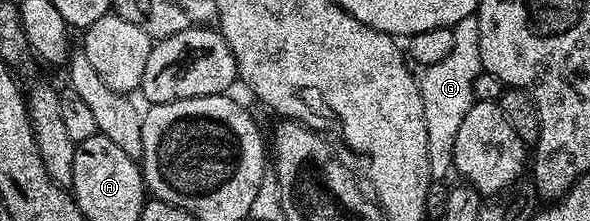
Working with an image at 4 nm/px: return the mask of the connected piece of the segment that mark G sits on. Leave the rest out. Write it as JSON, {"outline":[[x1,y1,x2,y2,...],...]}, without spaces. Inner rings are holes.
{"outline":[[472,16,461,20,453,27,453,52,441,60,441,64,433,64,422,71,418,79,421,100,425,104,425,132,427,133,427,143,429,144,429,168,432,179,443,180,452,173,455,161,453,160,453,144,457,144,457,131,465,121,465,116,469,108,475,105,475,81,483,70,481,64,481,28,478,17]]}

